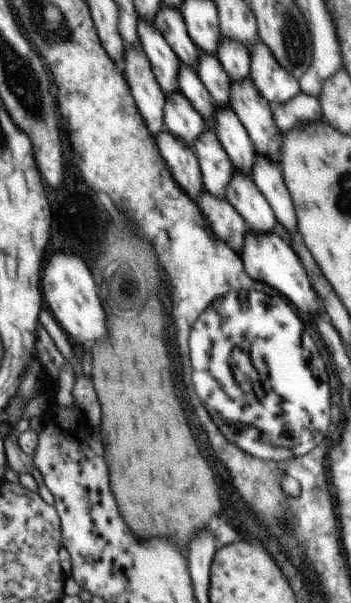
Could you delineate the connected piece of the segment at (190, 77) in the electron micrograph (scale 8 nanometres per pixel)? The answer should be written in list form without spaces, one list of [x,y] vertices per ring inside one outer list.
[[[179,62],[177,83],[177,90],[188,99],[188,102],[200,113],[200,116],[203,116],[206,128],[213,130],[213,100],[200,82],[195,69]]]

